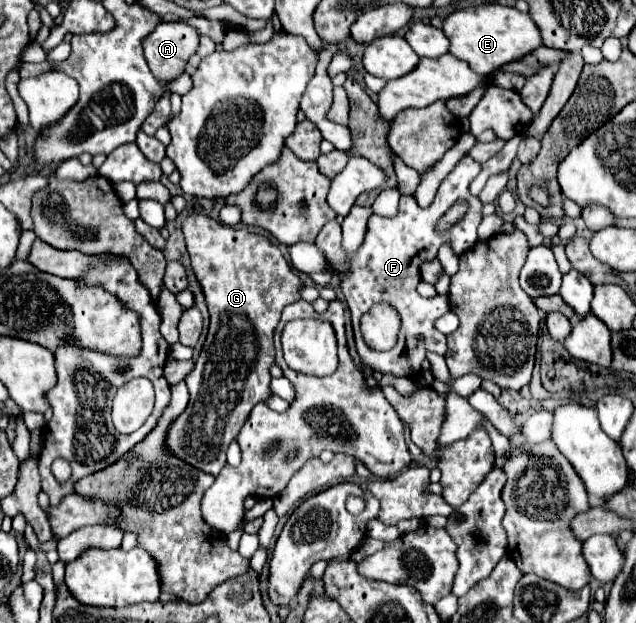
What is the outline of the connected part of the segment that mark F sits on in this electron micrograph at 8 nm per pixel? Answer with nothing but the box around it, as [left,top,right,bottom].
[316,157,482,377]

